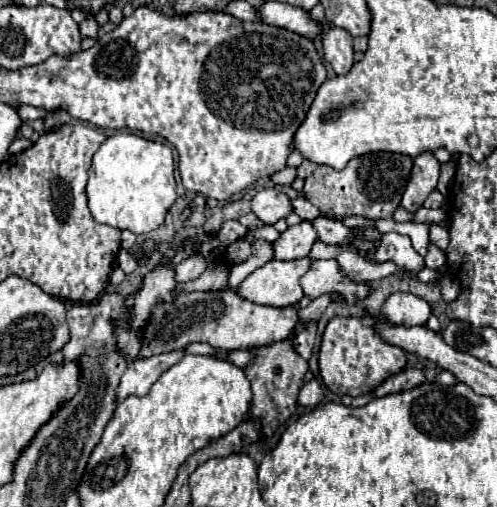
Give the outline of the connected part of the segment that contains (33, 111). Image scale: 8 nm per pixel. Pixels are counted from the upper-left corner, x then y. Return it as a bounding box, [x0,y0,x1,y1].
[17,105,53,121]

